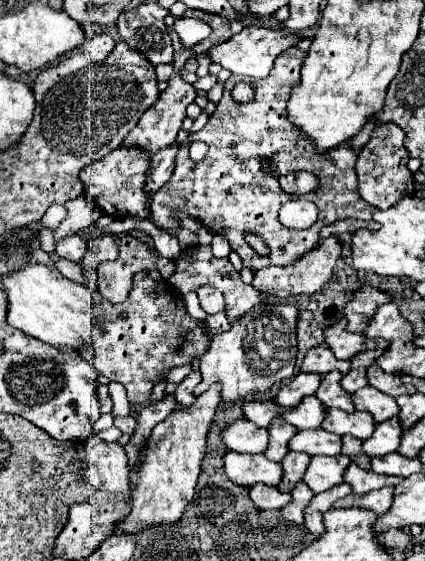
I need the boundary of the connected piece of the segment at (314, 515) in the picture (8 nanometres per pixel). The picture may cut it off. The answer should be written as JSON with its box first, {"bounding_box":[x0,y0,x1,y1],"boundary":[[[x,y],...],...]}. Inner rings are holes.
{"bounding_box":[305,484,351,534],"boundary":[[[339,484],[323,494],[315,494],[315,498],[309,502],[309,506],[305,508],[305,524],[313,534],[323,534],[325,526],[323,526],[323,514],[333,506],[335,500],[343,498],[351,494],[351,486],[349,484]]]}

